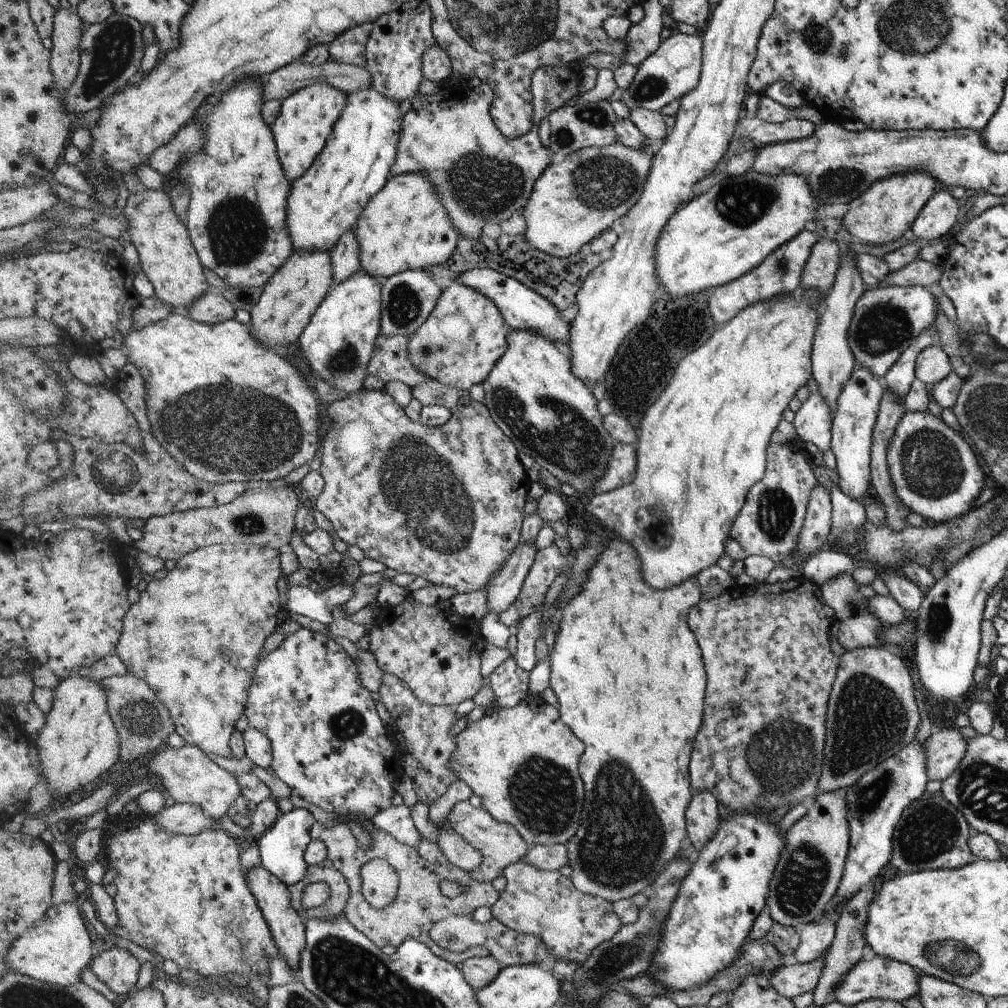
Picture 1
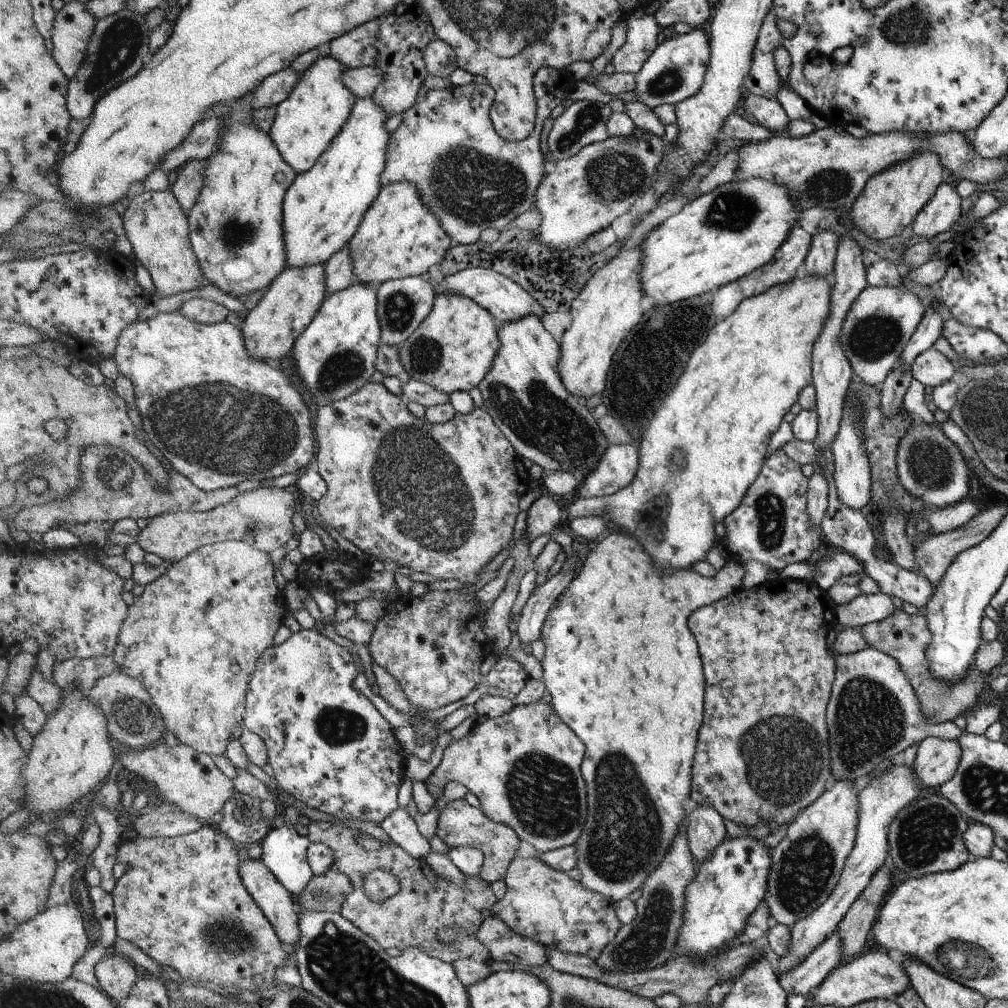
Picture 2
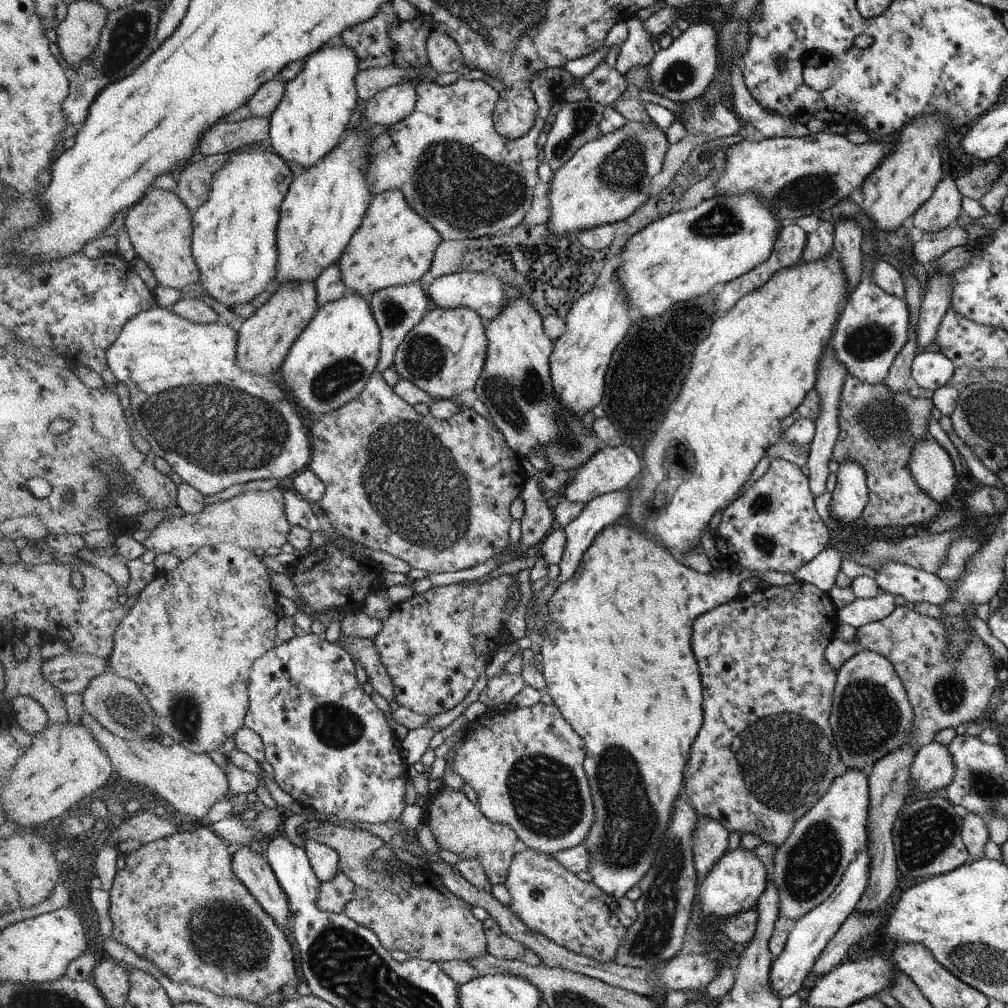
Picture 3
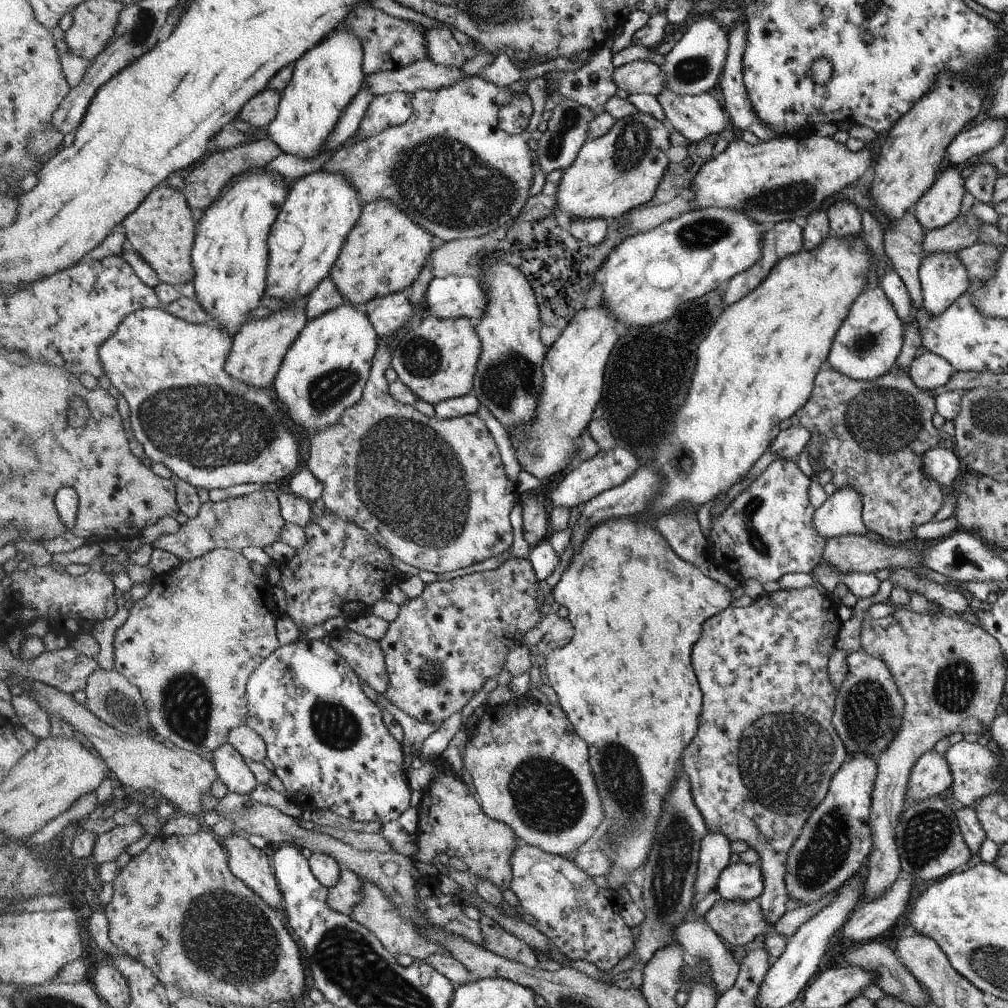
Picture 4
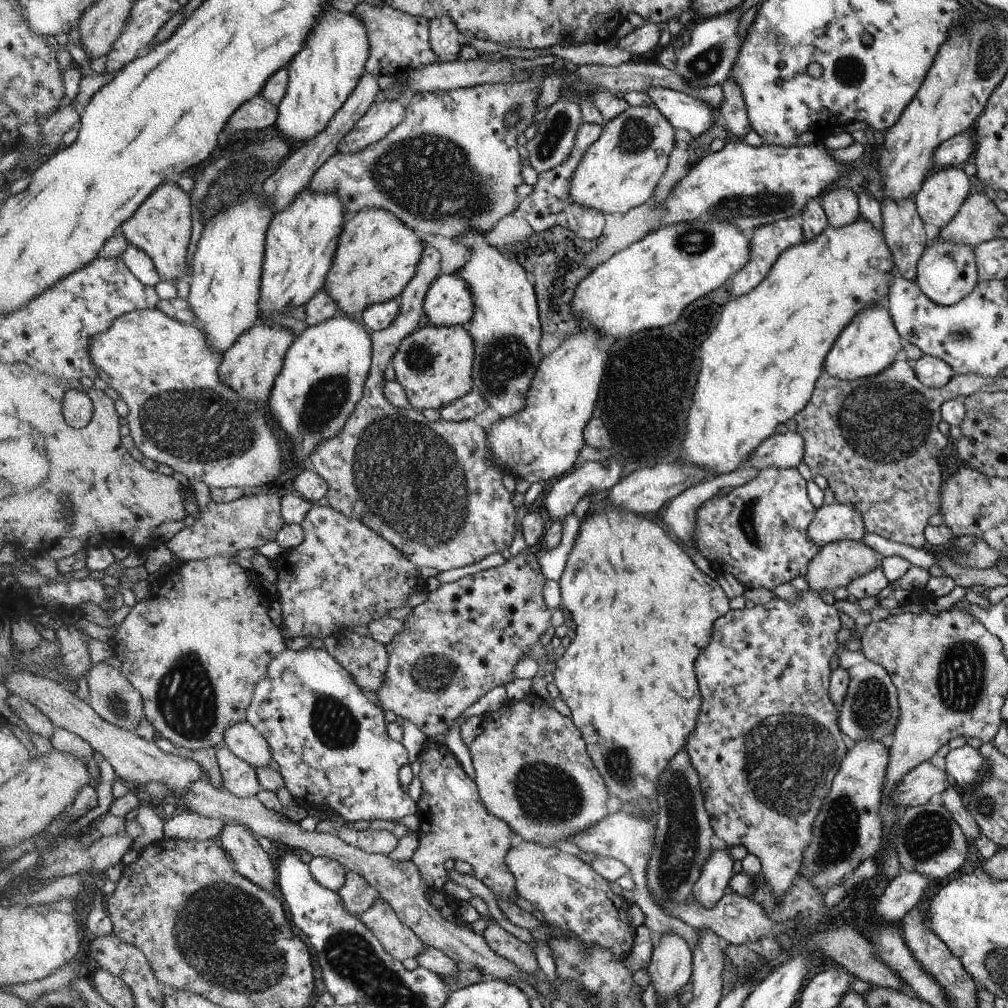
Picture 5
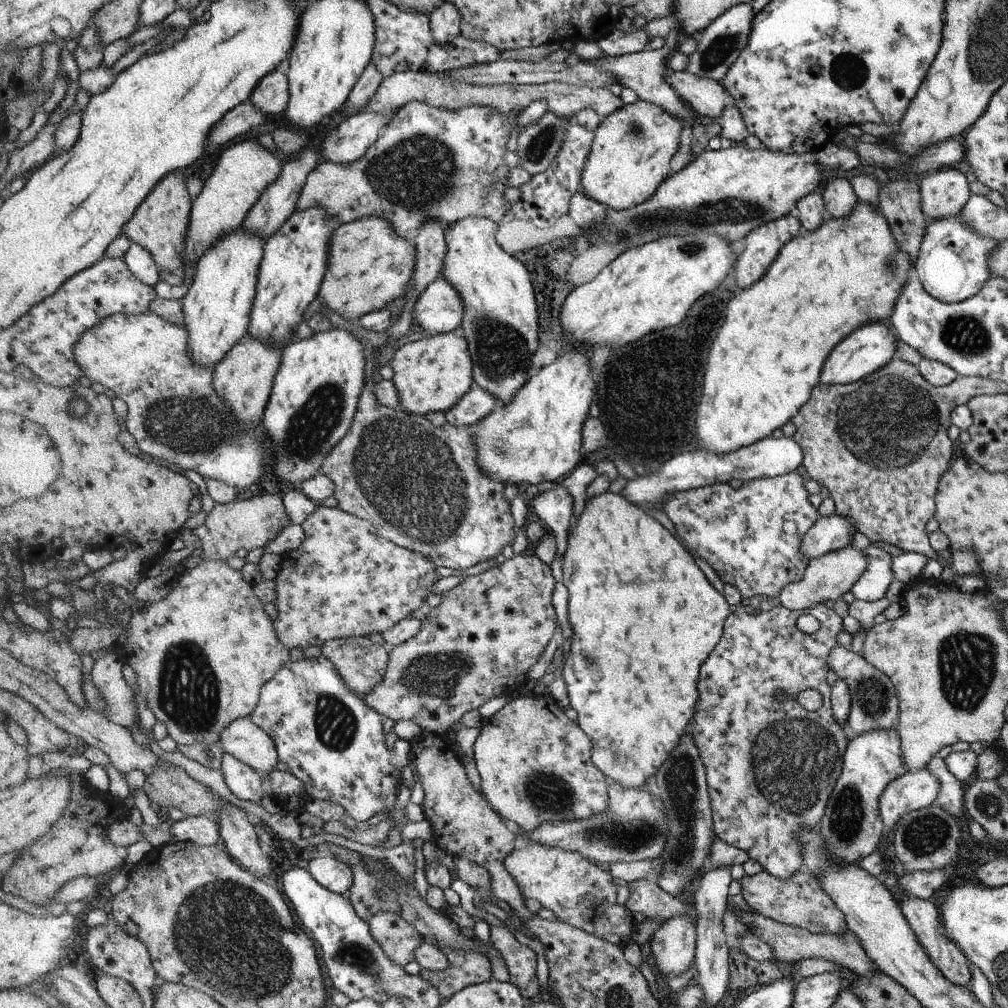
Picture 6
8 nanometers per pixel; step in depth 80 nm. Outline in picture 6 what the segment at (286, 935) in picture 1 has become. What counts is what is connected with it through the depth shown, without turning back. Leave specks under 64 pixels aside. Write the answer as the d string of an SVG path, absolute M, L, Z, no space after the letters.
M224 805L217 817L221 824L221 837L230 854L242 867L262 879L267 879L271 872L271 861L258 846L258 834L254 830L254 824L250 822L250 816L237 805Z

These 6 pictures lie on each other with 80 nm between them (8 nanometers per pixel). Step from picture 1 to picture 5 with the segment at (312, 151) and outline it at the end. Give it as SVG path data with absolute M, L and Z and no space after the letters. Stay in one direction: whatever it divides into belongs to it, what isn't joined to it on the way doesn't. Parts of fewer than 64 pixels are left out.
M334 6L322 14L318 20L318 30L310 34L310 44L302 50L302 54L294 56L294 62L288 66L288 88L277 108L277 122L271 133L278 132L293 149L302 143L314 140L338 112L344 102L348 101L365 74L365 62L369 60L369 31L365 24L352 12L340 12Z

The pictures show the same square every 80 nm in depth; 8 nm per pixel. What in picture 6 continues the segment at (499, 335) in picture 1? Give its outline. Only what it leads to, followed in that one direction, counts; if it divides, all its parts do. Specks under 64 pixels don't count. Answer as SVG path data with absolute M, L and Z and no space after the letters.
M453 331L436 334L397 349L391 381L399 392L402 410L413 415L426 416L429 412L449 411L474 387L473 357L469 343L462 334Z

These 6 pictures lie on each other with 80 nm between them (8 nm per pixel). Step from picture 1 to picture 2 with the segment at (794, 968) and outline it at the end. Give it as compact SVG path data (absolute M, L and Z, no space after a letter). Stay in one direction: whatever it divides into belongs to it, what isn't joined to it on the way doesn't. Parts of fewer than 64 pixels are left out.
M834 932L810 958L806 958L790 973L778 976L776 980L788 995L810 996L817 986L821 986L826 976L837 968L842 958L843 942L841 936Z

